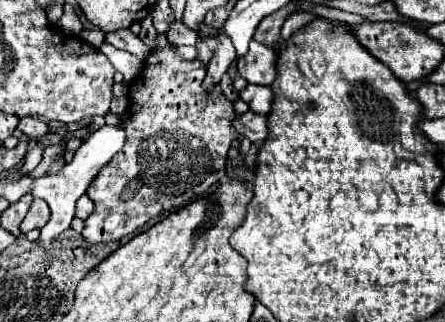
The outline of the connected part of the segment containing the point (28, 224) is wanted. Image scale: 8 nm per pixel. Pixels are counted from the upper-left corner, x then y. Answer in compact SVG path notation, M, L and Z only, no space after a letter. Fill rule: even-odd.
M35 198L33 202L31 202L27 216L21 222L21 234L27 234L33 228L43 228L47 224L47 204L43 204L43 200L39 198Z

